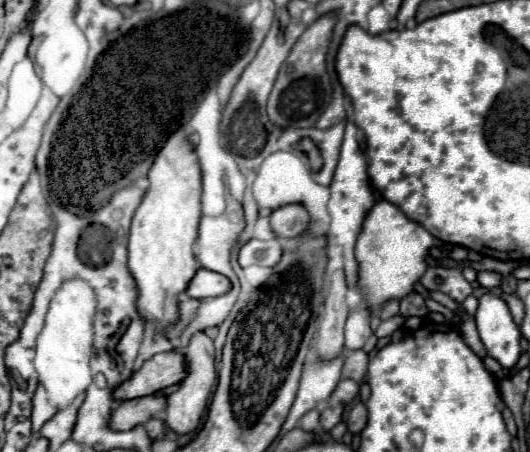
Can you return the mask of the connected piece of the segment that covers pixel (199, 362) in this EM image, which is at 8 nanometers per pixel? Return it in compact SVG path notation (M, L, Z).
M194 332L188 346L182 350L184 364L186 364L186 376L178 384L178 390L166 396L166 424L176 434L186 434L198 428L200 418L206 410L212 386L216 382L216 366L214 366L214 344L212 338L208 338L204 332Z

